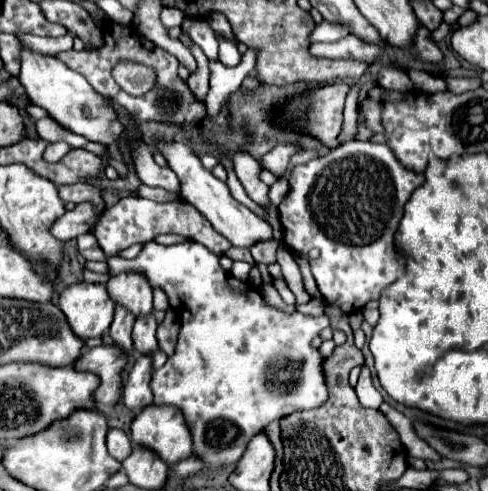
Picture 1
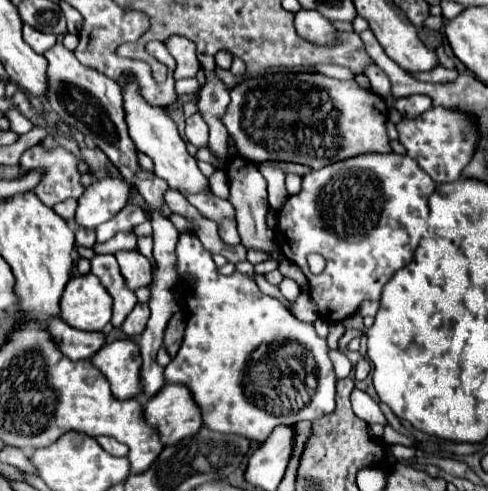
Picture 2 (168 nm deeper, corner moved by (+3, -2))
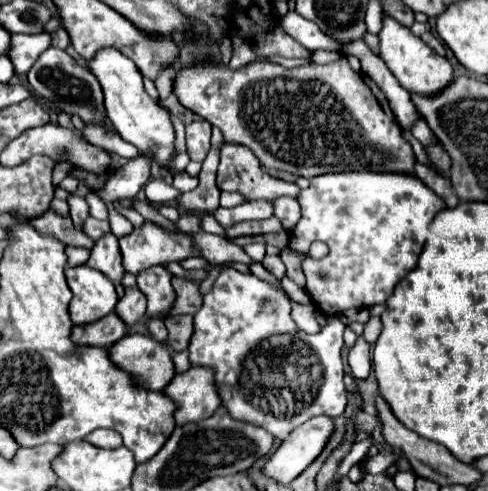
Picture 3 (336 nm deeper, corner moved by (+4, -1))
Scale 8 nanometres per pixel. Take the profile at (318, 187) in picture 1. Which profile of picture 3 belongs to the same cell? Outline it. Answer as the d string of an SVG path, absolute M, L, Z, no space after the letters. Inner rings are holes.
M342 171L342 173L326 173L326 175L318 175L318 177L312 177L310 179L310 187L300 191L298 195L298 203L300 203L300 209L302 209L302 217L298 221L298 225L292 229L290 235L290 241L288 241L288 247L296 253L302 253L306 259L302 261L302 271L306 275L306 291L310 293L312 297L312 303L318 307L318 311L322 311L326 317L334 317L334 315L340 315L344 313L346 309L366 309L366 307L372 307L376 303L384 303L386 297L390 297L394 285L404 279L410 269L414 269L416 261L418 261L418 255L422 251L422 245L426 241L426 225L430 225L430 221L434 219L434 215L446 207L446 203L430 189L422 183L422 179L418 179L416 175L412 177L410 173L374 173L374 171ZM314 241L324 241L328 245L328 255L322 257L322 259L312 259L308 255L308 249Z

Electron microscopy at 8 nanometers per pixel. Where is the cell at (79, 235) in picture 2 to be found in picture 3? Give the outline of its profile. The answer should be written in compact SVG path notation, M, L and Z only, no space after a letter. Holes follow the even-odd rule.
M70 195L68 197L68 203L70 203L70 215L74 219L74 227L78 231L82 231L82 225L84 221L88 219L88 203L82 199L82 197L76 197L76 195Z

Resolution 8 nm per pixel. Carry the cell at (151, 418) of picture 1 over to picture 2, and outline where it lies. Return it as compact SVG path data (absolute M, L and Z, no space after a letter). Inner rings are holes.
M181 384L163 386L145 404L145 420L157 426L163 444L175 444L193 436L203 426L201 410L197 402L193 402L193 394Z

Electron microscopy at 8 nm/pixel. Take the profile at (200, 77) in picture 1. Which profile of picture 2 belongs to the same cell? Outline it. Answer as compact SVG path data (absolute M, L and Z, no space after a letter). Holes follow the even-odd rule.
M193 114L191 118L187 118L187 128L185 128L185 136L187 140L197 146L197 148L203 148L207 144L207 124L203 122L201 114Z

